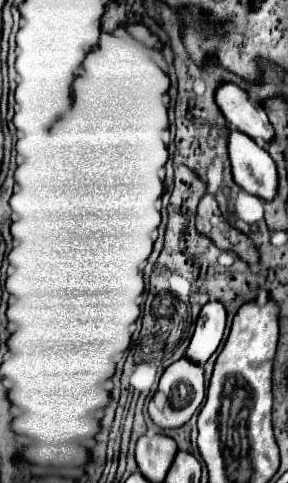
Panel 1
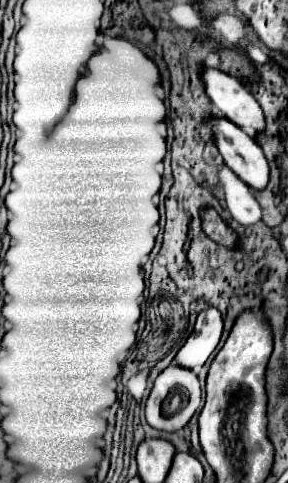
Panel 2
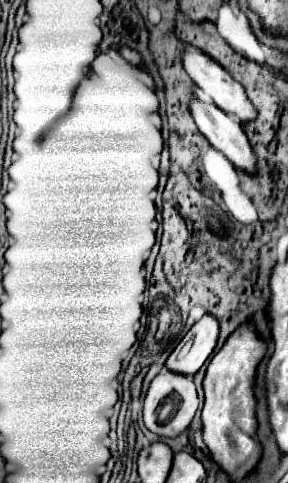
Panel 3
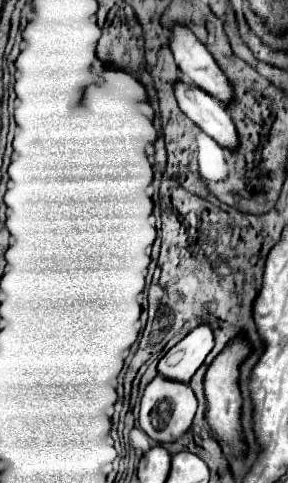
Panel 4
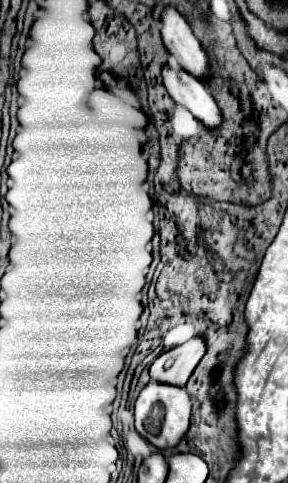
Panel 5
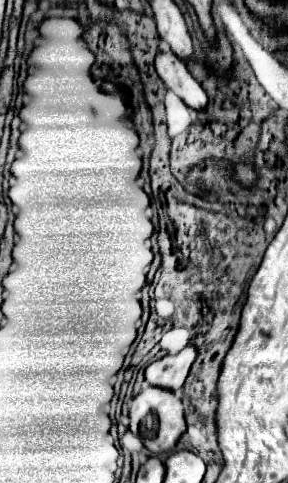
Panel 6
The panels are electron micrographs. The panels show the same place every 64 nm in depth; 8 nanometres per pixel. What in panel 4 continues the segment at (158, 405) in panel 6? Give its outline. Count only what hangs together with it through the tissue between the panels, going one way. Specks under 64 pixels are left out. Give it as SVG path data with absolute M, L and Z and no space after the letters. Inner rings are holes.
M158 374L144 390L144 396L140 402L140 428L160 444L174 442L190 428L192 418L196 414L196 406L198 406L198 400L190 384L176 382Z

